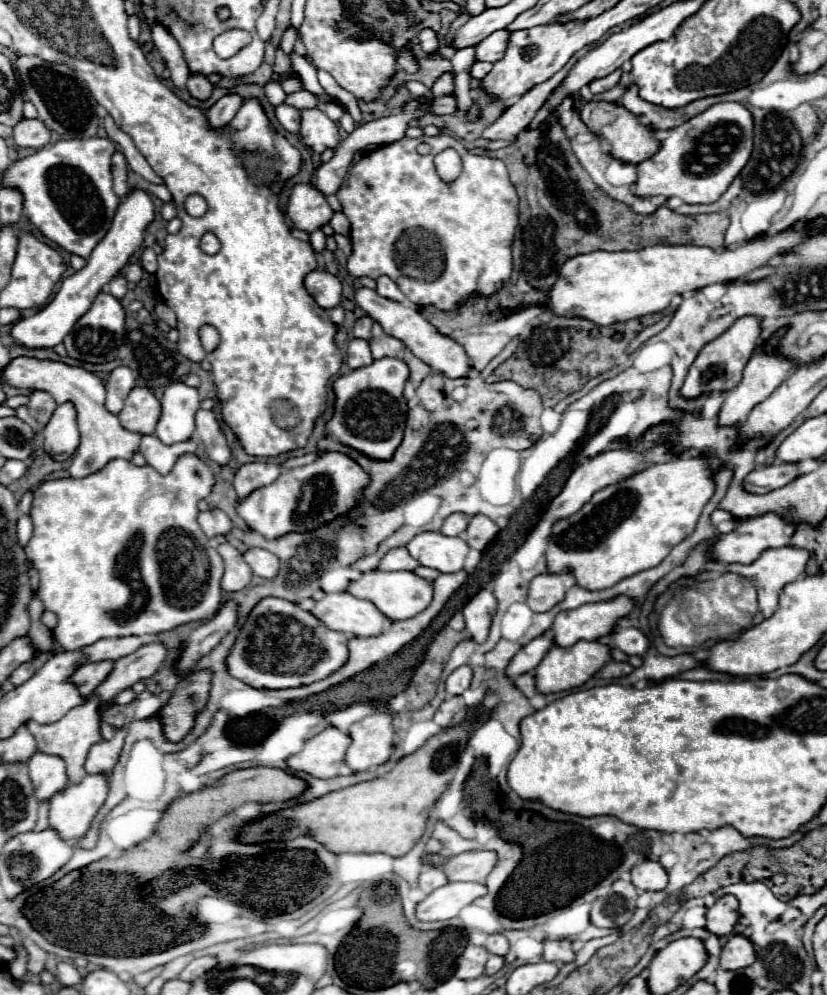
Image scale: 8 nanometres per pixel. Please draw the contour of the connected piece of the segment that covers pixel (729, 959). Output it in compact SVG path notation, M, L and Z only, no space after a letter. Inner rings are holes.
M736 934L722 948L720 966L724 970L740 970L740 968L750 966L754 960L756 960L756 954L754 954L752 942L746 936Z

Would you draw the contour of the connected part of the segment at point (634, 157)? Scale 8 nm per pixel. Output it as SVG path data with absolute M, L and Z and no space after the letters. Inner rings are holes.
M584 102L582 110L582 120L584 124L602 140L608 144L608 152L612 158L624 162L624 164L640 164L644 158L650 158L652 154L656 154L656 150L660 148L660 142L652 138L654 130L650 130L648 126L640 124L638 118L634 114L630 114L626 108L616 106L616 104L608 104L608 102Z

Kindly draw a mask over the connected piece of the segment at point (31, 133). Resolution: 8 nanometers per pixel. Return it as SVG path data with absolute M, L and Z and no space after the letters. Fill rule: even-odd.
M24 118L14 126L14 142L20 148L34 148L40 150L48 144L50 130L40 120Z

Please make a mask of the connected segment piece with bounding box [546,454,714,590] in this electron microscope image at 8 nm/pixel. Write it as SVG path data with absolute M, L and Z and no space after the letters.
M682 454L664 464L656 464L654 468L642 474L636 474L622 484L608 486L596 492L592 500L582 506L580 512L552 526L552 542L546 548L548 570L552 574L558 574L568 568L574 572L576 582L582 588L602 590L602 588L610 588L618 584L620 580L628 576L634 576L642 570L658 566L676 544L680 544L686 536L694 532L704 504L714 494L714 482L712 482L710 468L712 468L710 458Z

